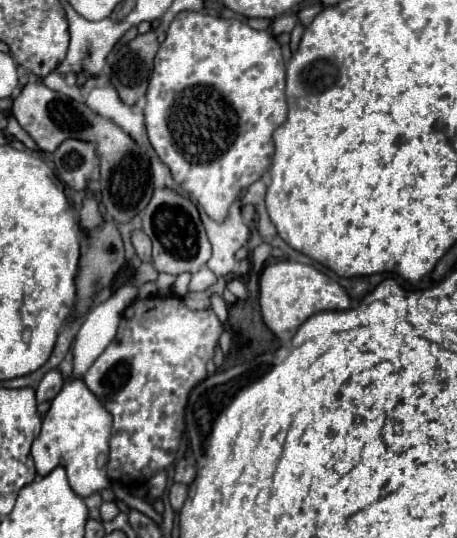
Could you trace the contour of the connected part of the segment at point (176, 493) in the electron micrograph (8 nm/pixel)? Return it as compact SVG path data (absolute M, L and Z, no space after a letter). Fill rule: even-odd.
M174 483L174 485L170 487L170 495L168 495L168 497L170 497L170 505L172 505L174 511L180 511L180 507L182 507L186 495L188 495L188 485Z

